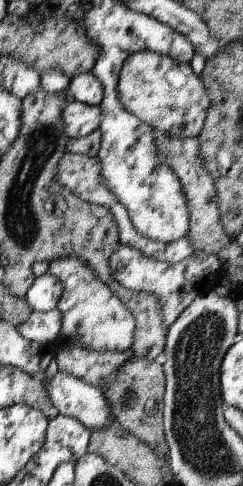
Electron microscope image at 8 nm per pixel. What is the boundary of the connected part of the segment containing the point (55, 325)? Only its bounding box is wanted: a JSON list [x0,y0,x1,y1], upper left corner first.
[17,308,62,344]

